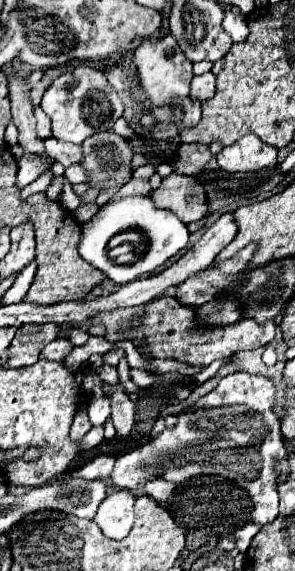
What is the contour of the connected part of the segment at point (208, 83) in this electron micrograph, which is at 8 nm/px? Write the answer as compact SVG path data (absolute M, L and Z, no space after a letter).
M205 73L199 77L193 77L191 81L191 99L197 103L209 101L215 93L215 75L213 73Z

